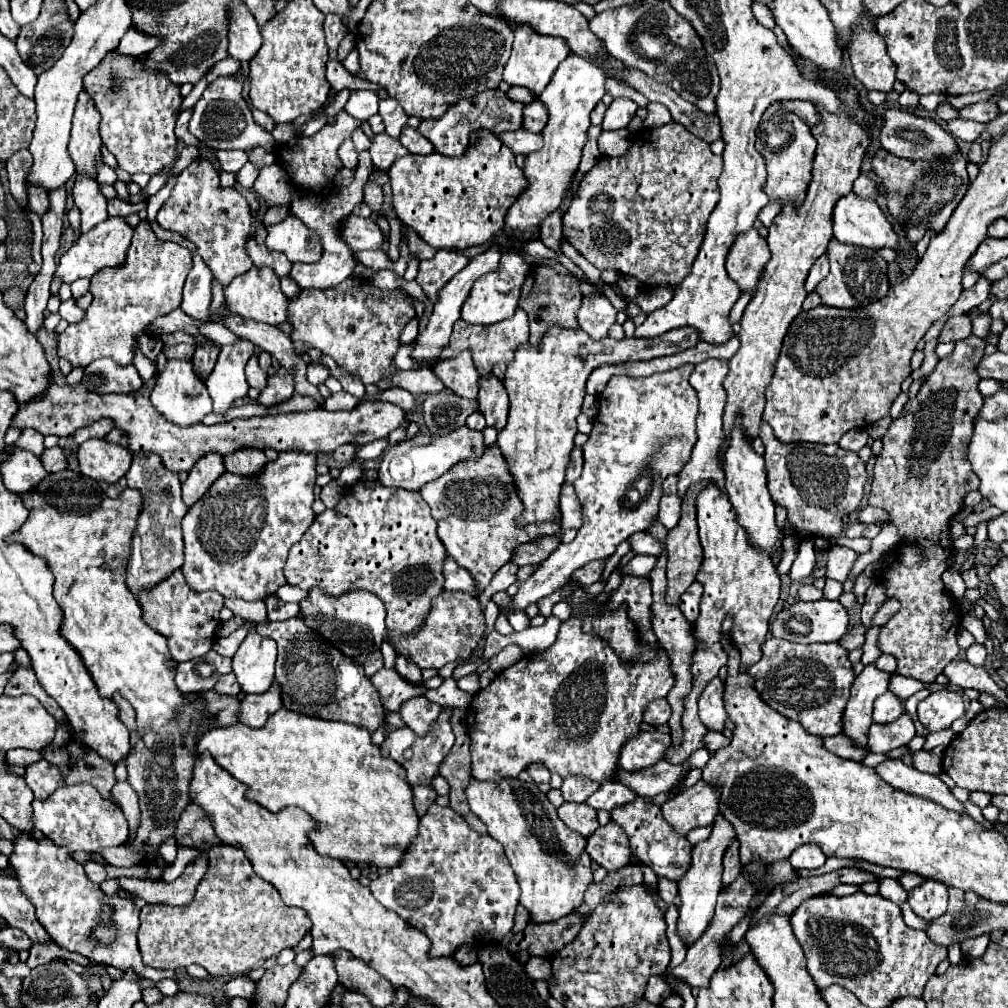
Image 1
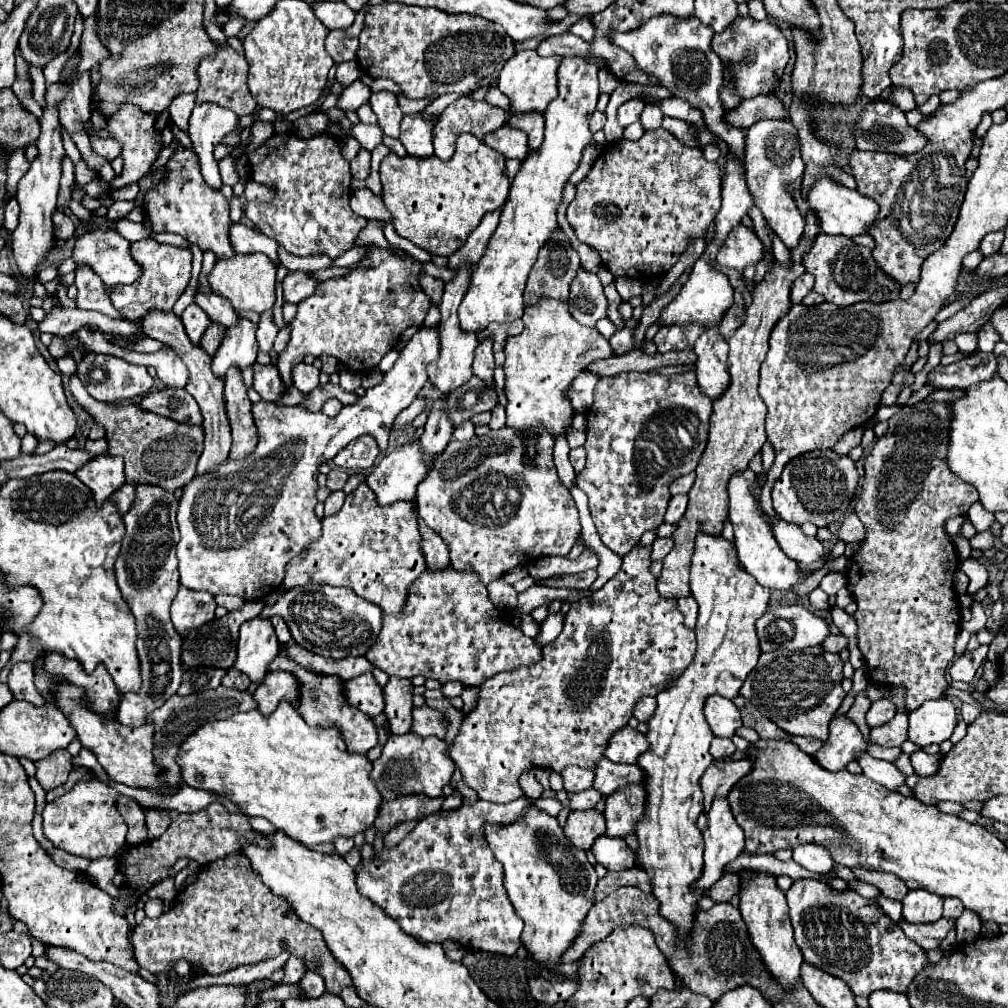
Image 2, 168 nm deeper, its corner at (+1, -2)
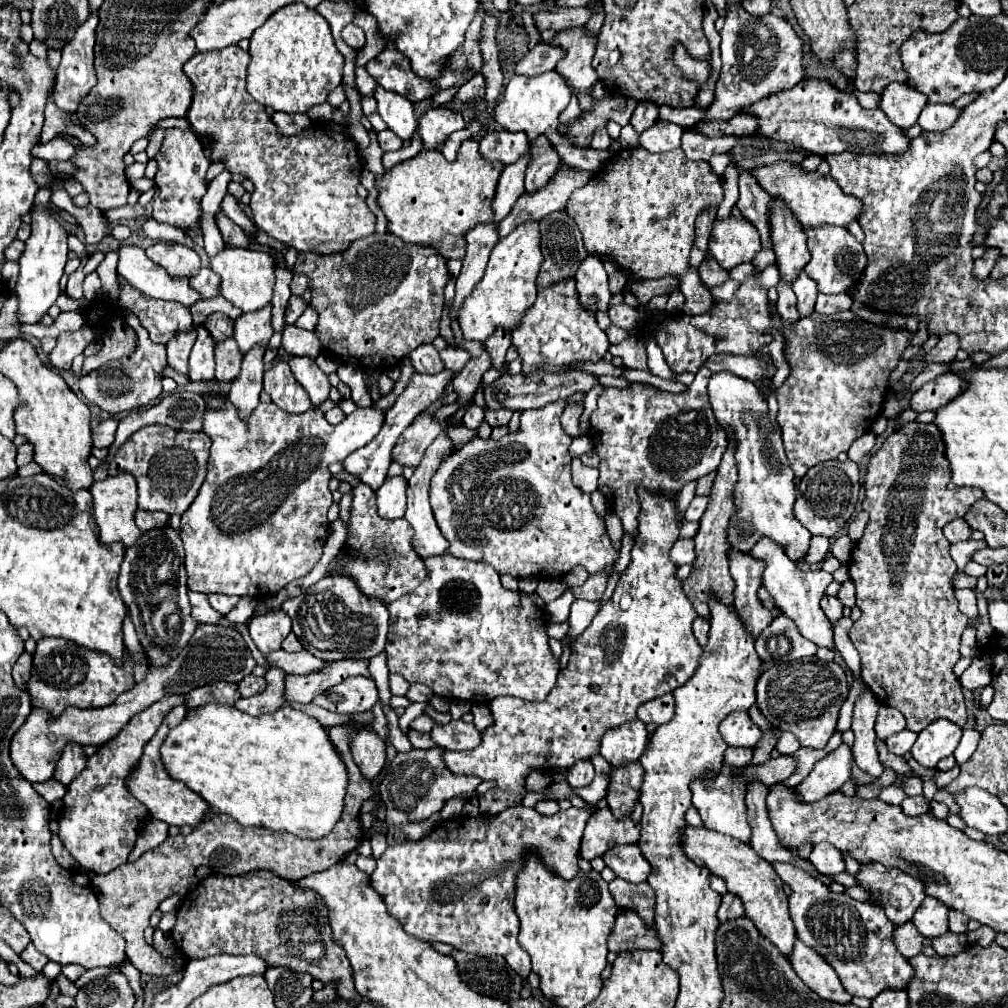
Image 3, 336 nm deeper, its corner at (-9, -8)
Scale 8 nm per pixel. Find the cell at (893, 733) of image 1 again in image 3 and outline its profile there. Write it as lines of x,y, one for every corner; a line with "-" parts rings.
901,730
901,732
893,734
893,736
889,736
889,738
885,740
885,744
887,744
889,752
893,752
893,754
897,754
897,756
903,756
903,754
907,754
907,752
911,750
915,738
917,738
915,732

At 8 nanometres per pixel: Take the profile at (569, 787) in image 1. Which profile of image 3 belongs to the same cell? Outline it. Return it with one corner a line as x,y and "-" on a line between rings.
583,760
583,762
577,762
569,774
567,774
567,782
573,786
573,788
583,788
583,786
589,786
593,782
593,776
595,776
595,770
593,770
593,764

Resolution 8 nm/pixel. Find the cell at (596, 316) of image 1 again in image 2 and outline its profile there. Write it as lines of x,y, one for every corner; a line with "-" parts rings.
587,270
577,272
569,290
569,310
579,324
589,328
607,316
607,298
597,274

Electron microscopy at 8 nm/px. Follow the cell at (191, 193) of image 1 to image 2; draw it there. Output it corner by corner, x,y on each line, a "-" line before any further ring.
177,144
173,156
165,164
165,176
159,184
145,192
143,208
153,232
173,232
189,242
195,242
201,250
213,250
217,258
231,258
235,250
229,244
229,204
221,192
207,188
203,176
199,176
199,160
195,152
183,144

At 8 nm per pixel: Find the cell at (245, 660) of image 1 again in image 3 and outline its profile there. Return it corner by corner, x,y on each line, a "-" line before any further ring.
281,610
255,616
249,622
249,634
263,656
273,650
279,650
281,642
289,632
291,632
291,620

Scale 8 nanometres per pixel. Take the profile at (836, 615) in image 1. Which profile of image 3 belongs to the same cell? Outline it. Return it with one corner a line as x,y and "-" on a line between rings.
781,614
755,640
755,650
765,666
773,666
779,662
813,656
817,652
817,646
805,640
805,636
793,626
791,618
785,618

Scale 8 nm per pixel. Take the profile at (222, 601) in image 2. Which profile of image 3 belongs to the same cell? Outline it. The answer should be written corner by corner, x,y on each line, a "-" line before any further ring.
211,594
211,596
209,596
209,604
211,604
217,612
221,612
221,614
227,614
229,610
233,610
233,608
237,606
237,602
239,602
237,596
221,596
221,594

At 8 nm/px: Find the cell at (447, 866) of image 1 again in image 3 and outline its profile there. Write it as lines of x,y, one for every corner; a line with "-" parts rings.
589,804
585,808
571,806
569,810
559,810
553,816
541,816
535,808
513,806
495,816
479,814
479,818
465,822
451,820
443,824
441,830
435,828
431,834
417,842
387,848
377,858
377,868
371,874
371,886
387,904
389,914
397,922
401,922
407,934
425,942
445,942
455,946
455,950
473,952
479,956
499,954
513,970
517,970
517,974
527,978
527,974
531,972
529,954
525,954
521,946
517,946
517,914
513,908
515,874
521,866
521,852
525,848
535,848
549,868
553,868
565,880
571,880
579,870
577,850
583,828
591,814
593,810
589,808

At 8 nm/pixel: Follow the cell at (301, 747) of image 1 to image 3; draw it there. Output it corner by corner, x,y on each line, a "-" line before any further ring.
215,702
205,704
205,706
189,712
187,718
167,734
167,738
165,738
163,746
161,746
161,760
163,760
165,768
169,770
171,778
185,782
187,788
197,792
209,806
213,806
215,812
227,814
227,816
235,818
239,824
243,824
243,826
263,826
263,828
277,830
277,832
285,830
285,832
291,832
291,834
299,836
301,840
317,840
317,838
327,836
333,830
333,826
339,822
339,818
343,814
343,808
345,808
345,794
347,794
347,784
349,784
347,766
341,762
341,756
337,756
337,748
333,746
333,742
329,742
327,730
315,718
307,716
301,710
291,708
289,704
283,704
277,712
267,714
267,716
249,716
245,712
239,712
233,706
215,704

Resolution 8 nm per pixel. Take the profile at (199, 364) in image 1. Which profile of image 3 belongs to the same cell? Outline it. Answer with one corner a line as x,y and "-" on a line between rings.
215,312
205,320
205,328
209,330
209,334
213,336
215,342
221,342
221,340
227,340
233,334
233,320
225,314

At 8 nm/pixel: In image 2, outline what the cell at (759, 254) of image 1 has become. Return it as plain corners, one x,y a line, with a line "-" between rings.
743,224
735,226
725,242
719,246
717,264
743,270
749,264
757,264
763,258
763,244
755,236
755,232

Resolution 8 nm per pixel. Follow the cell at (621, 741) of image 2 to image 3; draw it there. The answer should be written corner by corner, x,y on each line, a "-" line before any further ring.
641,720
627,722
613,730
607,730
601,740
601,756
611,766
627,766
629,762
637,762
641,754
645,754
649,744
645,724

